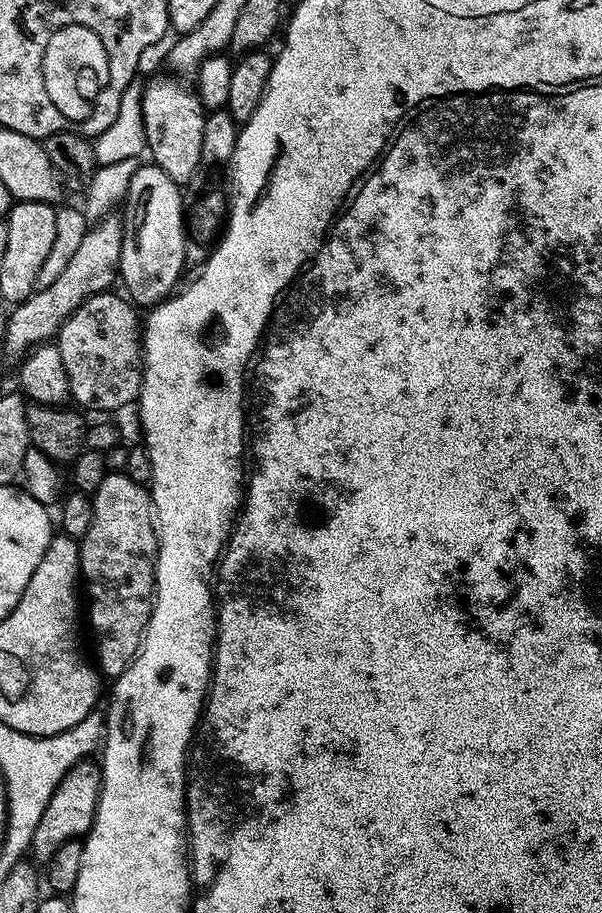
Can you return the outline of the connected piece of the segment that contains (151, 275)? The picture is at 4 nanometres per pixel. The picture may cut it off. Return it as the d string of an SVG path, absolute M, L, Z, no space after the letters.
M151 162L141 163L130 180L127 197L122 204L124 241L118 276L128 287L127 295L133 305L155 306L168 299L181 283L180 275L186 271L186 200L180 197L180 192L181 185L174 183Z

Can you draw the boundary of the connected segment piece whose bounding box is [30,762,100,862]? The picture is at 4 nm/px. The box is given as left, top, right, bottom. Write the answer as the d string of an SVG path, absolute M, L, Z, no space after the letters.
M92 762L75 764L66 774L66 778L58 782L58 790L54 790L45 812L42 813L38 827L34 830L31 855L36 855L37 861L47 862L50 858L54 858L54 854L67 840L87 837L88 830L96 817L96 804L99 801L100 768L92 765Z

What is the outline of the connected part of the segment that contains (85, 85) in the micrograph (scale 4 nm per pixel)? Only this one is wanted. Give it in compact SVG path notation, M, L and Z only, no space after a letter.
M66 26L65 29L55 31L54 37L47 43L46 54L43 55L45 89L53 103L58 104L60 110L72 118L86 116L88 102L82 98L82 94L94 94L94 90L106 82L108 59L98 34L89 27Z

